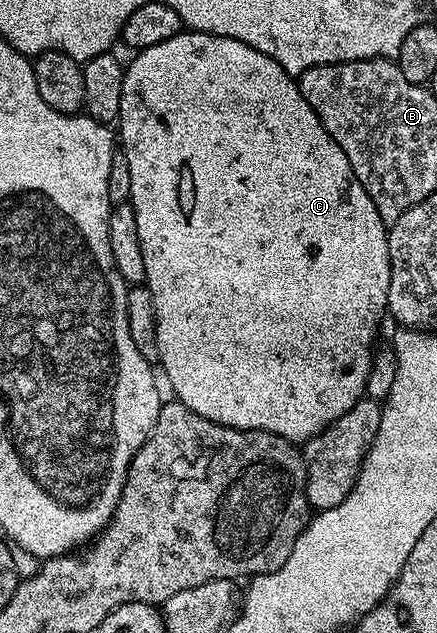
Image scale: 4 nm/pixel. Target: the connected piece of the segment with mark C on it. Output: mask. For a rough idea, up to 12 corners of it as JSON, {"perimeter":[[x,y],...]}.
{"perimeter":[[182,29],[121,135],[176,402],[365,395],[389,232],[267,53]]}

